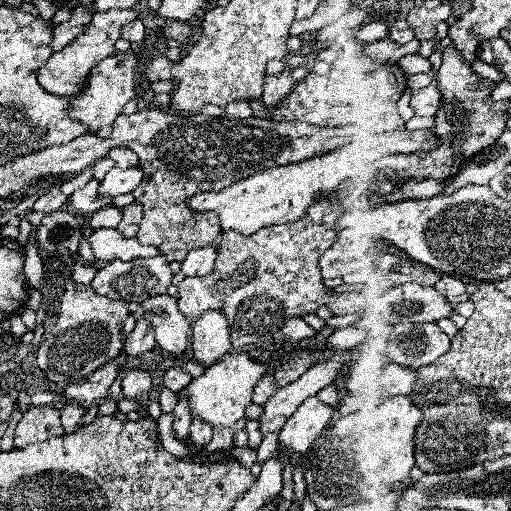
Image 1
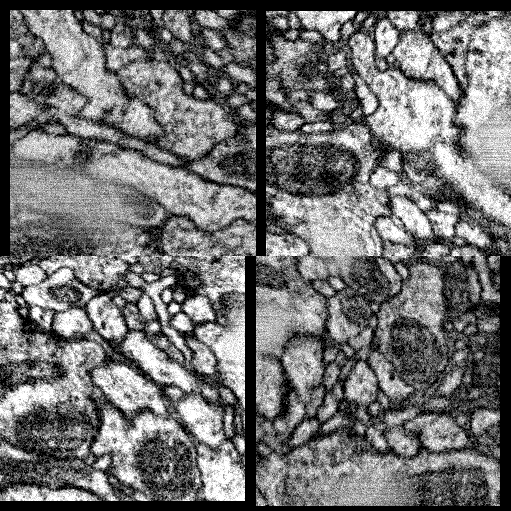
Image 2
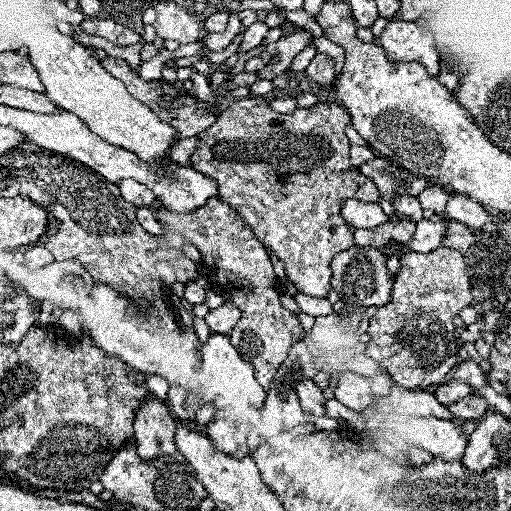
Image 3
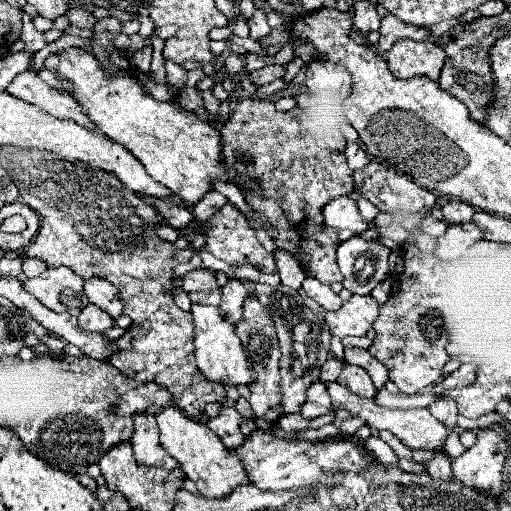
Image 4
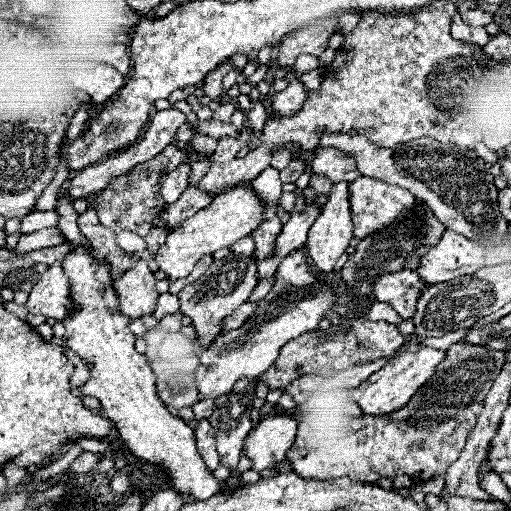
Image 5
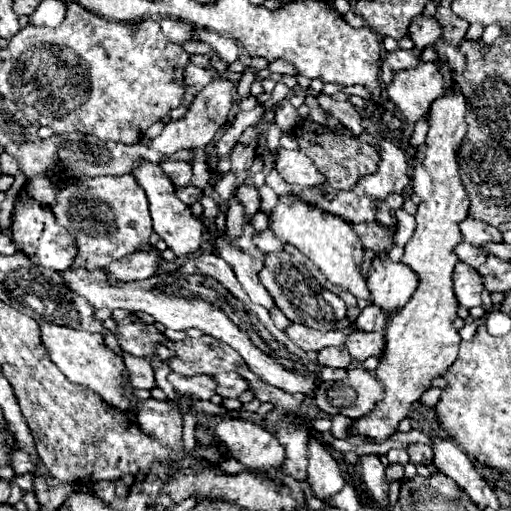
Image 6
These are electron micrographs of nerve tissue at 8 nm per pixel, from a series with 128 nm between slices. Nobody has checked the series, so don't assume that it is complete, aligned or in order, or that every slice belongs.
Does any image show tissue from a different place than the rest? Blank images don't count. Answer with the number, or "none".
none

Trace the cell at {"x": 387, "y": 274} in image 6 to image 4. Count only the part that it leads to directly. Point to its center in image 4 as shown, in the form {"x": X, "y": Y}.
{"x": 358, "y": 316}

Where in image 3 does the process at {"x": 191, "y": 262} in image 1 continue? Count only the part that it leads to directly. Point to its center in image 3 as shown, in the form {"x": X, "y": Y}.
{"x": 314, "y": 307}

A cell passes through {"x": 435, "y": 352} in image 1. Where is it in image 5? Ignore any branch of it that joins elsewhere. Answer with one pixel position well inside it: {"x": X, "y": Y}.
{"x": 401, "y": 290}

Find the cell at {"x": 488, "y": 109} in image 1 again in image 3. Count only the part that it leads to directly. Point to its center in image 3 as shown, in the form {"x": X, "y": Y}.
{"x": 137, "y": 194}

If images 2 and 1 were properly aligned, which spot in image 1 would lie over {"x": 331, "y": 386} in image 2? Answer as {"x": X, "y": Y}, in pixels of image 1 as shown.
{"x": 170, "y": 382}

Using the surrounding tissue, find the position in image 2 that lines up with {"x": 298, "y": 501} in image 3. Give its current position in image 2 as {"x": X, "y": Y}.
{"x": 276, "y": 495}

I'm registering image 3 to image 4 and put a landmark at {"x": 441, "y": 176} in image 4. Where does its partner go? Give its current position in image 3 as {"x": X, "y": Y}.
{"x": 428, "y": 165}

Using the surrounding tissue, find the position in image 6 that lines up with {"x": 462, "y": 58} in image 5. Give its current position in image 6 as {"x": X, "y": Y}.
{"x": 48, "y": 51}

